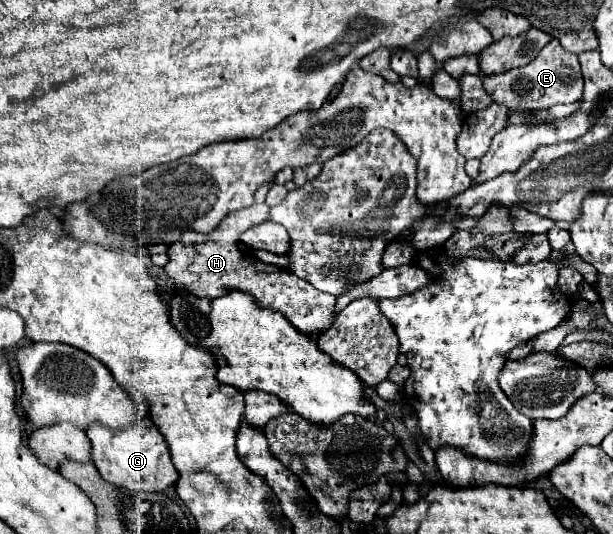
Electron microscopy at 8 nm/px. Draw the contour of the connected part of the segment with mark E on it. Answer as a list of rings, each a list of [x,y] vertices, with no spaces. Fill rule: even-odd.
[[[553,38],[531,64],[493,76],[481,74],[481,78],[493,102],[507,106],[509,110],[537,110],[557,104],[573,104],[583,96],[583,76],[577,54],[565,52],[557,38]]]

